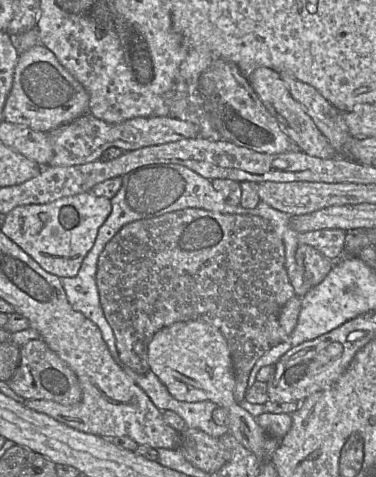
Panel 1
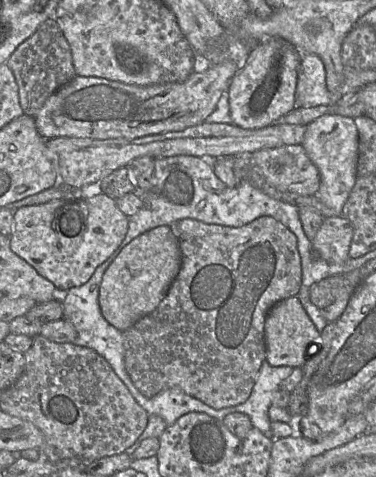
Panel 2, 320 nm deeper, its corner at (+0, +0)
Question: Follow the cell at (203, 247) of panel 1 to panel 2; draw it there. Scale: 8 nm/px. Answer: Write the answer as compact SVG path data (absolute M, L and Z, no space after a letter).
M271 216L258 217L241 227L206 224L191 218L174 221L169 224L169 227L180 246L182 256L180 270L158 307L150 314L139 319L132 327L123 331L126 372L134 386L147 398L154 397L166 389L177 388L214 409L242 404L251 395L261 365L266 360L264 327L269 311L278 302L297 296L301 287L302 266L297 248L297 238L285 225Z

